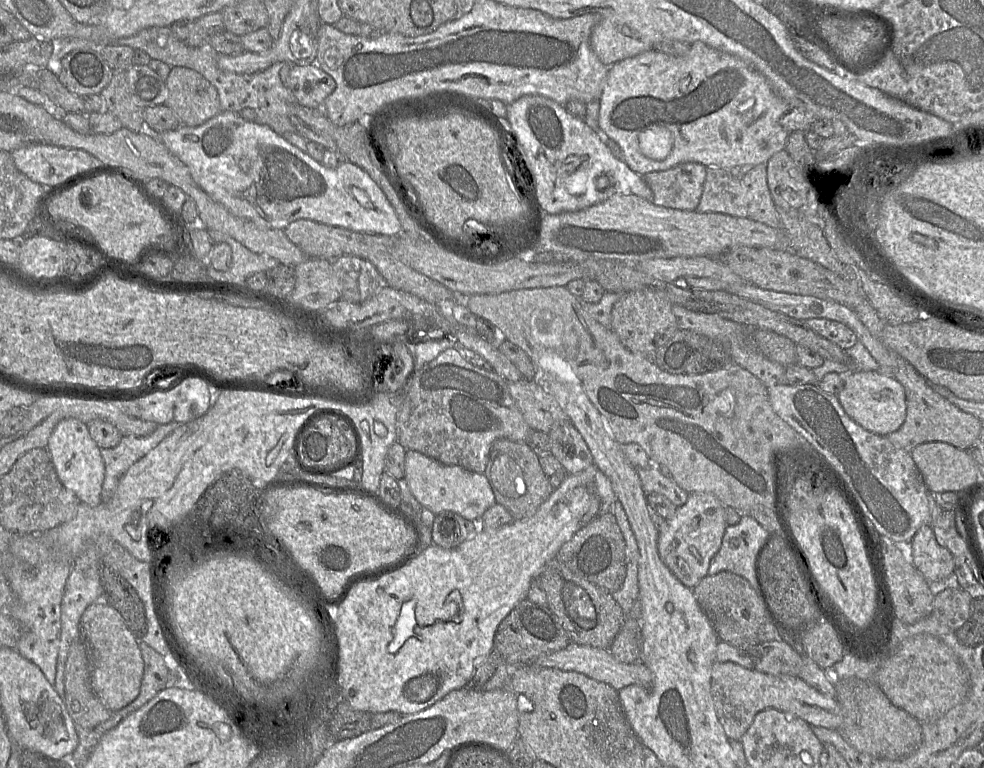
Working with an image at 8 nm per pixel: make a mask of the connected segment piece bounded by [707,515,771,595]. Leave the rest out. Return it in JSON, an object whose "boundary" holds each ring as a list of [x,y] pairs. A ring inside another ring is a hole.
{"boundary":[[[743,515],[740,521],[725,529],[721,546],[710,561],[707,576],[728,571],[741,576],[760,595],[756,573],[757,557],[771,534],[753,517]]]}

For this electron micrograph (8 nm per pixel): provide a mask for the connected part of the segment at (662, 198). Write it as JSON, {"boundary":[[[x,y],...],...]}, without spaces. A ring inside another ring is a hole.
{"boundary":[[[686,162],[665,171],[643,176],[653,192],[652,203],[657,206],[695,211],[699,205],[707,167]]]}

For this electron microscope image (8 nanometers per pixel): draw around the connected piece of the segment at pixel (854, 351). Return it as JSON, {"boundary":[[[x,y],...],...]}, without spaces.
{"boundary":[[[858,341],[853,347],[844,351],[847,354],[846,362],[824,360],[821,366],[812,369],[818,381],[831,372],[847,375],[857,371],[879,370],[880,365],[861,342]]]}

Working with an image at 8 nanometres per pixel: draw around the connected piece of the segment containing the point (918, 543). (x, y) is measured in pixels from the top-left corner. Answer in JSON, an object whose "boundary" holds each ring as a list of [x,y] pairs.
{"boundary":[[[922,525],[911,540],[912,563],[931,585],[935,595],[936,589],[959,587],[954,573],[954,560],[950,551],[941,546],[935,537],[931,525]]]}

